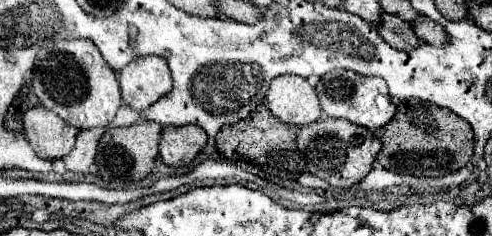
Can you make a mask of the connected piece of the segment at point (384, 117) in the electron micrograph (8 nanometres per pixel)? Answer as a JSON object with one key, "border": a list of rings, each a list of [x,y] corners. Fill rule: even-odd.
{"border":[[[333,69],[321,77],[321,81],[315,89],[317,89],[319,101],[321,101],[321,109],[329,117],[345,117],[349,121],[355,121],[357,125],[377,129],[377,127],[383,127],[385,123],[389,123],[395,115],[395,105],[389,97],[387,85],[381,77],[359,75],[349,69]]]}

